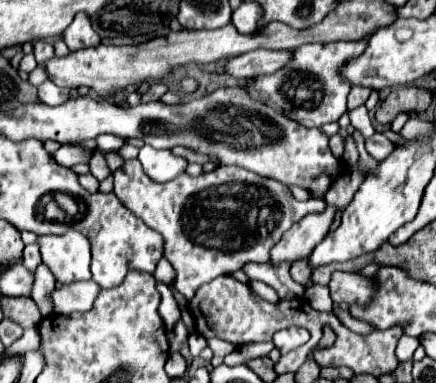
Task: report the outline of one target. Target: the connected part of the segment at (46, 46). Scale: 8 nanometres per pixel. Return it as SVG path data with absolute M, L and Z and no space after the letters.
M37 40L33 42L33 54L37 58L37 64L41 65L54 56L53 44L49 40Z

